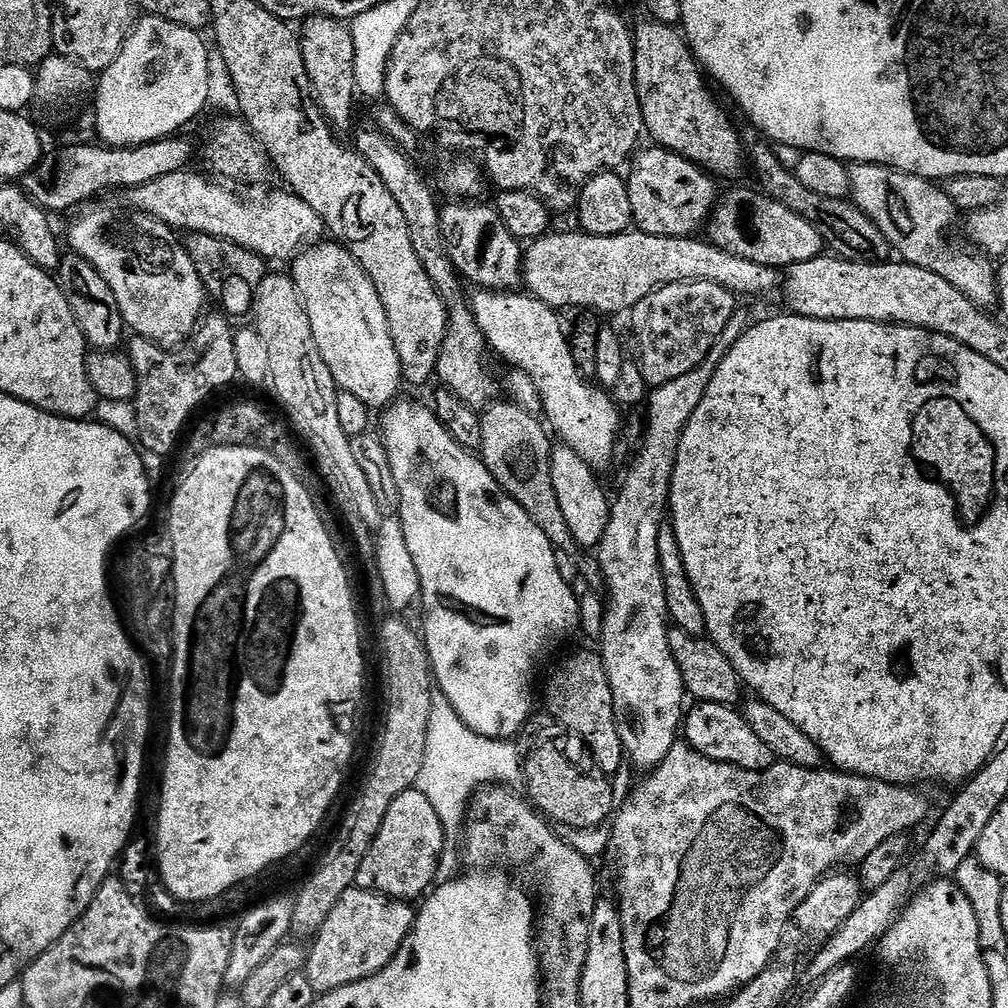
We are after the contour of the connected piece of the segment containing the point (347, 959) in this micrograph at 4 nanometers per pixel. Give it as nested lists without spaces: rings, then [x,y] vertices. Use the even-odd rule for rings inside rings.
[[[355,886],[346,890],[346,894],[338,898],[338,906],[330,910],[326,926],[322,926],[320,933],[311,941],[312,953],[309,951],[306,956],[306,975],[310,978],[310,986],[314,986],[318,994],[339,992],[342,986],[378,974],[396,957],[410,926],[416,923],[417,909],[412,907],[407,900],[393,900],[391,896],[382,896],[379,892],[367,892]]]

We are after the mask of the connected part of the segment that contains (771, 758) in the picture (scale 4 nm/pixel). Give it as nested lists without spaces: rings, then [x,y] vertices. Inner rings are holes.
[[[703,702],[692,707],[687,709],[686,715],[683,717],[682,736],[695,752],[700,752],[711,760],[717,760],[723,764],[733,764],[751,772],[766,772],[777,763],[778,757],[772,753],[770,746],[766,746],[766,742],[762,742],[762,738],[758,738],[758,734],[754,734],[751,723],[745,717],[743,720],[736,713],[735,707]]]

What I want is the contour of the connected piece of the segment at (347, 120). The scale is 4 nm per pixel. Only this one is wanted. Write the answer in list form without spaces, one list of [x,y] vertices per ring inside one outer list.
[[[320,18],[307,25],[308,33],[300,40],[304,55],[306,74],[312,80],[312,92],[324,119],[328,121],[333,133],[351,133],[352,103],[358,100],[356,79],[354,78],[354,38],[347,23],[331,18]]]

